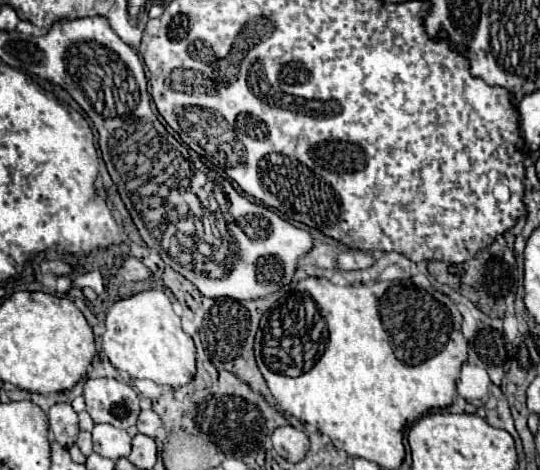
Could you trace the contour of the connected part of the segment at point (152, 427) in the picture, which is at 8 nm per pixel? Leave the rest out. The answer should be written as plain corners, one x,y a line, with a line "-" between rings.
153,409
141,411
141,415
139,415
139,419
137,419
137,429
139,429
139,433
149,435
149,437
155,437
155,433
157,433
157,429
159,429
161,425
163,425
163,421
161,421
161,417
159,417

